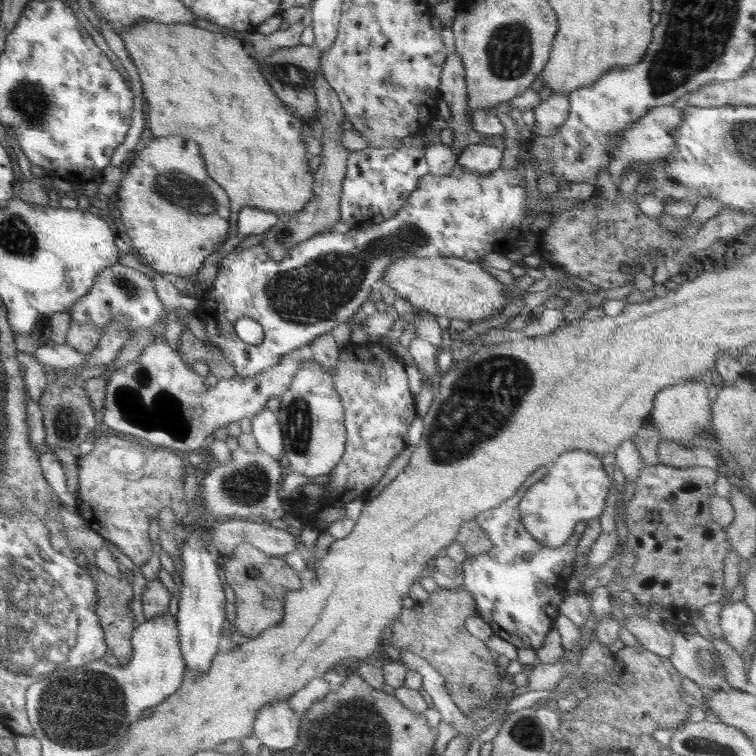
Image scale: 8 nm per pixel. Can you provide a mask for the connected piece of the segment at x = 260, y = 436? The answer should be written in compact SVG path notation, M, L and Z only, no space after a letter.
M263 409L252 419L252 433L256 437L258 447L273 460L283 460L283 435L279 419L274 412Z

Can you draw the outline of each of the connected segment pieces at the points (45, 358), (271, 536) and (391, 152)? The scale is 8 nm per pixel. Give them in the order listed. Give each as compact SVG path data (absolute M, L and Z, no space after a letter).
M48 341L42 346L38 346L34 352L34 358L40 364L48 364L56 368L72 368L84 363L88 353L80 352L68 344L56 344Z
M238 517L216 524L209 544L219 557L230 557L240 544L252 544L269 556L282 558L298 550L290 527L277 529L268 522Z
M421 144L414 148L371 146L364 150L351 151L347 158L339 202L341 221L358 230L374 226L397 214L406 205L414 189L418 188L419 180L429 173L424 152Z

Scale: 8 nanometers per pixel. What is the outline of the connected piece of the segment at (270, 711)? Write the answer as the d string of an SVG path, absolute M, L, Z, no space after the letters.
M286 701L266 704L258 710L252 735L261 740L272 752L288 750L298 742L300 718L294 714Z

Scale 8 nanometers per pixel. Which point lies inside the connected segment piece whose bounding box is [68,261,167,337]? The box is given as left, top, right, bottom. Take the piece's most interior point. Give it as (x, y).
(121, 293)

